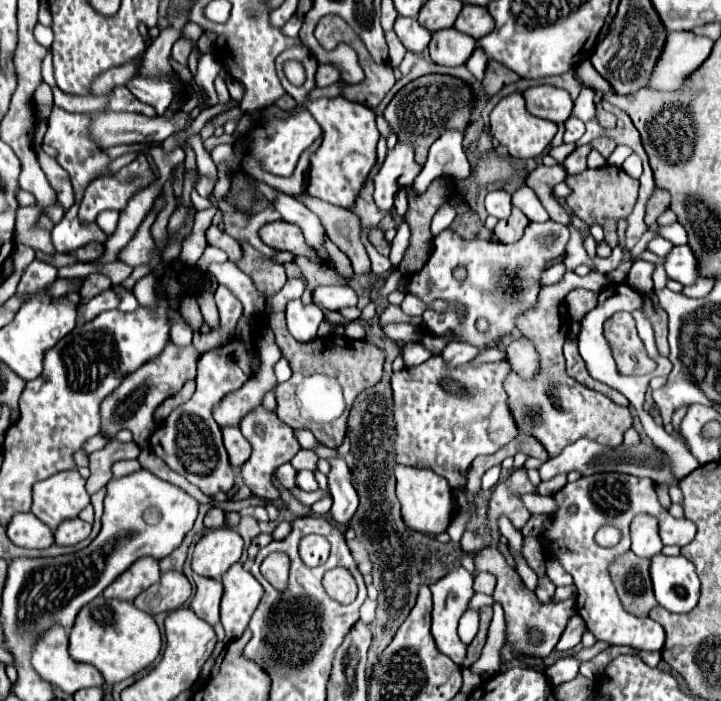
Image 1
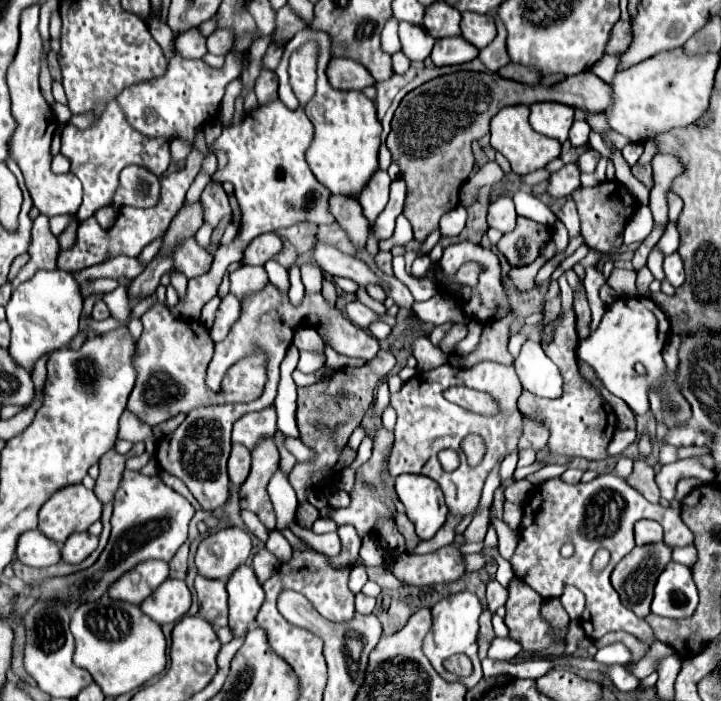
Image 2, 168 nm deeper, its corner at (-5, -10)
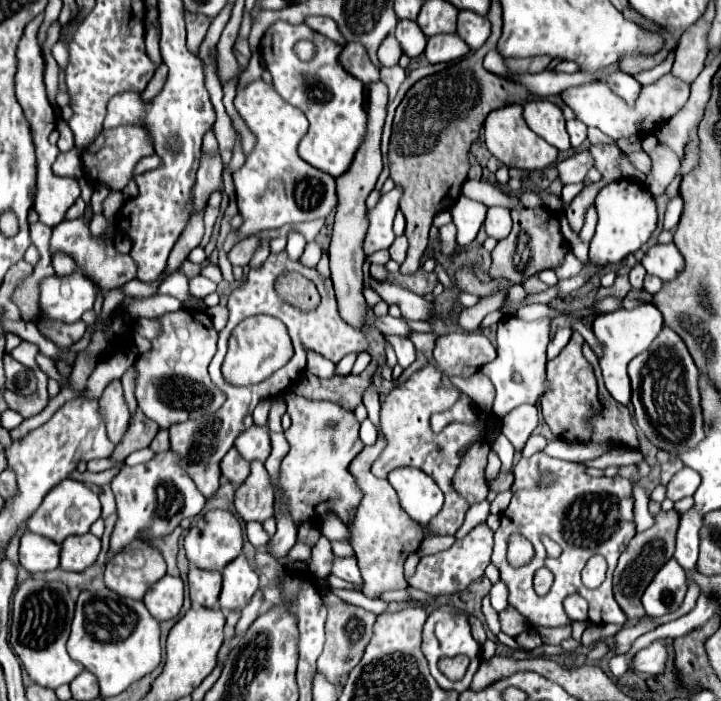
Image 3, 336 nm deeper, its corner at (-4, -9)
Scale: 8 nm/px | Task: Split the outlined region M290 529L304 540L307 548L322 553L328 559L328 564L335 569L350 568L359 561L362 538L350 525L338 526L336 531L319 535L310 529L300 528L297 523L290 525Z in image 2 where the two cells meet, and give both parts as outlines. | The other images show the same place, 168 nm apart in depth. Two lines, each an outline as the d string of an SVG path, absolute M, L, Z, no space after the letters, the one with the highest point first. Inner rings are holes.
M297 523L290 525L292 532L298 538L304 540L307 548L312 548L315 551L327 555L328 557L337 556L341 548L341 539L339 539L337 531L315 534L310 529L300 528Z
M350 525L338 526L336 531L341 539L339 554L333 557L324 555L324 558L328 559L328 564L335 569L350 568L359 561L362 538L359 538L355 528Z

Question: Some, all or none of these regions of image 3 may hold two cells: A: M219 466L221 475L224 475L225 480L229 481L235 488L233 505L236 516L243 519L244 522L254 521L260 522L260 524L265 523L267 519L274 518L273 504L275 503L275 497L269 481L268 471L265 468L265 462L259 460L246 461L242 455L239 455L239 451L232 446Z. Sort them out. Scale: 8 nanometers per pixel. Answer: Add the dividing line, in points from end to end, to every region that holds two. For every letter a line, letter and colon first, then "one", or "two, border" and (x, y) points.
A: two, border (251, 462), (247, 476), (235, 488)

